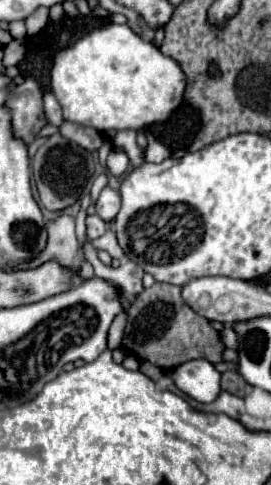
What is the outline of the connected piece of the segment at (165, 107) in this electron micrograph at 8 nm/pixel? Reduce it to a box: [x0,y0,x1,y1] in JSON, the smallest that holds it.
[51,23,187,131]

